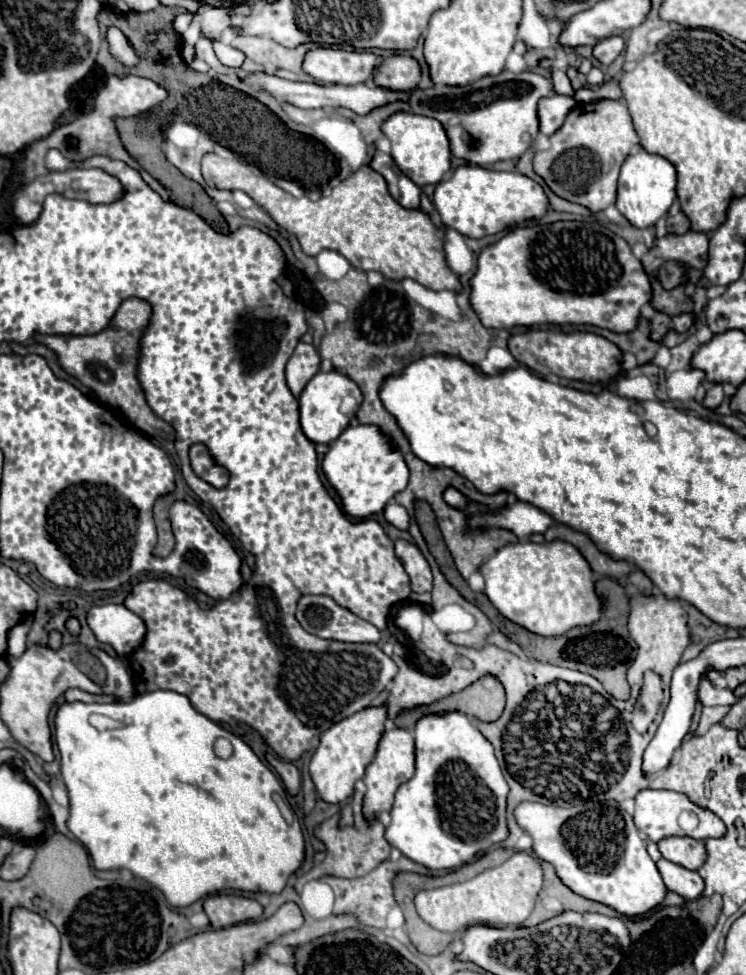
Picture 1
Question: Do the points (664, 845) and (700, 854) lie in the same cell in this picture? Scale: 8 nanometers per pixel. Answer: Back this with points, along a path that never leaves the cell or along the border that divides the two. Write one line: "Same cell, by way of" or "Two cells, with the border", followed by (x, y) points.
Same cell, by way of (679, 855)

